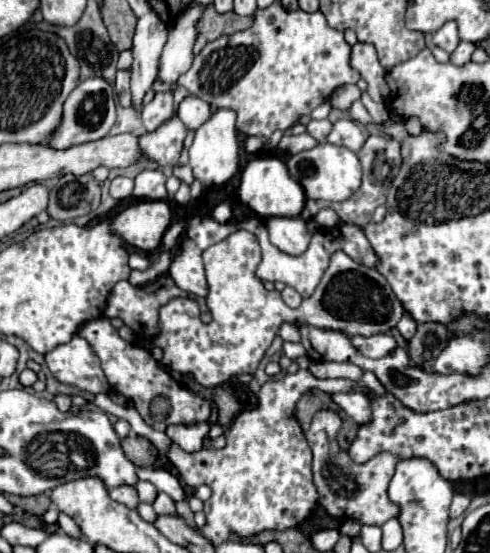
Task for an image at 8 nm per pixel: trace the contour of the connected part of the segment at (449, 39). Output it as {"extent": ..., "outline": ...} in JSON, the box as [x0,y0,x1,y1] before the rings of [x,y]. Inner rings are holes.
{"extent":[433,21,459,53],"outline":[[[453,21],[445,23],[439,31],[435,31],[435,33],[433,33],[433,43],[435,43],[435,45],[439,45],[441,49],[445,49],[447,53],[451,53],[451,51],[457,47],[457,43],[459,43],[457,25],[455,25]]]}

